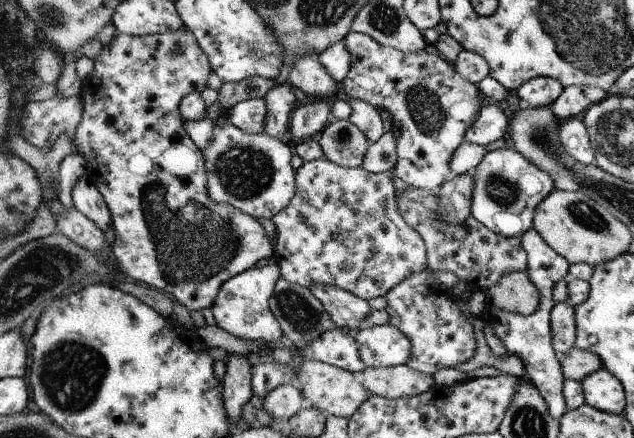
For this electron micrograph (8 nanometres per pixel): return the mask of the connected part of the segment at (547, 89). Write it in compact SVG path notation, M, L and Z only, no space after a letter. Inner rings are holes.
M535 78L515 92L514 100L529 108L550 107L563 90L561 83L553 78Z

